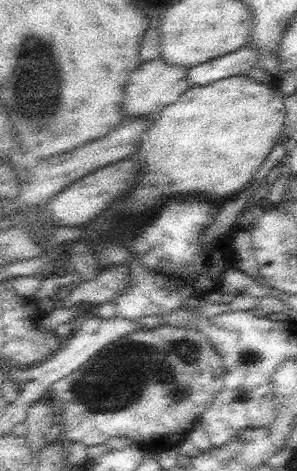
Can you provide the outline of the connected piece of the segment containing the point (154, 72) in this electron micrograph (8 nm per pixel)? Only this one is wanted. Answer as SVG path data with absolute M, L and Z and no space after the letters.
M156 57L142 63L132 74L129 84L123 90L120 112L124 117L156 118L162 108L176 102L191 86L187 79L190 67L170 65L162 57Z

